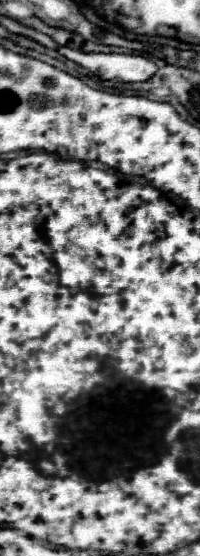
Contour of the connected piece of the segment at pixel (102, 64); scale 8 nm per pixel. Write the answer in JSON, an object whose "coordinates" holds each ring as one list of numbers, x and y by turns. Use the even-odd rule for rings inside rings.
{"coordinates":[[54,44,54,48,66,56,68,60,88,68,90,72,94,72,96,76,100,76,102,80,122,80,122,82,144,82,148,78,152,78,156,74,156,64,146,58,146,56,138,56,138,54,86,54,74,48,66,48,66,46,58,46]]}

